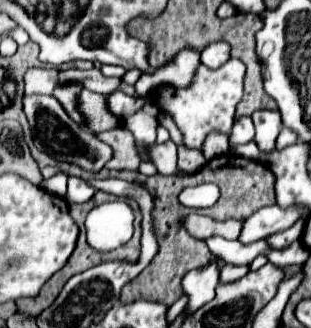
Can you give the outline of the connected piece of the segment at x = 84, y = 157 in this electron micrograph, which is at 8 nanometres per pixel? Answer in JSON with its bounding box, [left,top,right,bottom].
[24,95,112,173]

